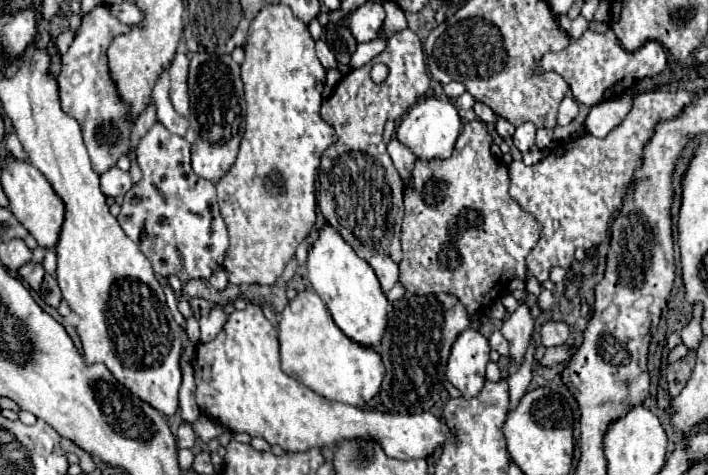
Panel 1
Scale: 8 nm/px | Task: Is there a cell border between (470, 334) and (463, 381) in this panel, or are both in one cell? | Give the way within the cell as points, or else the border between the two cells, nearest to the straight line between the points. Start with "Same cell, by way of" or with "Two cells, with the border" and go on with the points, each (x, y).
Same cell, by way of (464, 342), (462, 381)

